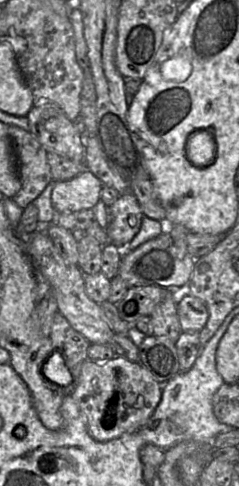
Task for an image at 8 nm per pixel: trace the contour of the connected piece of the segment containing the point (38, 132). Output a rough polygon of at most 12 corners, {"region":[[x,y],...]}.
{"region":[[54,102],[29,111],[48,151],[83,161],[84,135]]}

